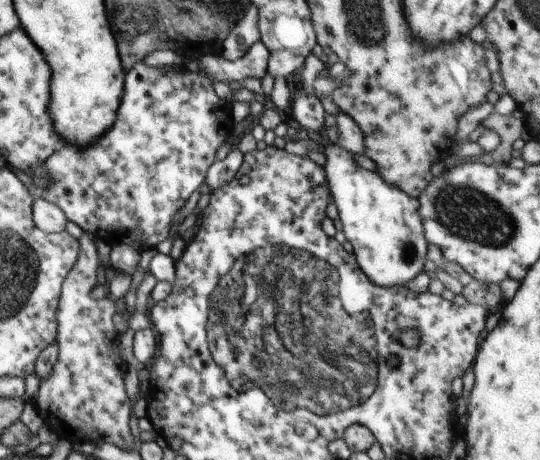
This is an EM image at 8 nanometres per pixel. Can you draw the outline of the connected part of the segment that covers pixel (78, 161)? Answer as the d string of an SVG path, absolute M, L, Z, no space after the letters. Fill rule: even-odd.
M141 60L130 71L126 72L123 92L124 98L122 98L117 109L116 121L102 137L88 145L66 143L60 151L57 151L46 161L44 166L51 173L52 185L50 189L42 192L41 197L58 206L64 212L68 221L78 225L84 233L93 234L96 241L106 242L110 247L116 244L126 244L141 253L155 249L160 242L173 234L172 222L174 217L184 208L191 194L199 190L200 186L205 182L207 171L217 159L216 152L226 143L226 138L234 132L236 127L234 126L234 120L232 120L233 108L231 104L220 100L216 95L212 82L194 68L188 66L151 68Z

